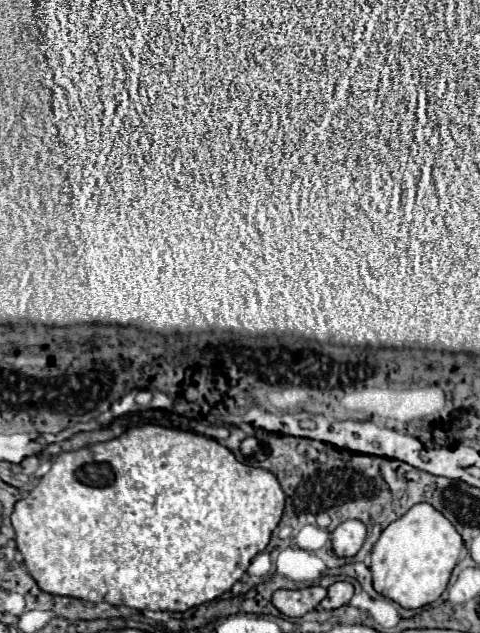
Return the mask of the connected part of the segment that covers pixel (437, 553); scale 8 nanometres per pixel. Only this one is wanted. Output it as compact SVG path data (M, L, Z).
M416 503L400 519L392 521L372 549L374 589L406 609L418 609L436 601L448 585L450 573L464 549L460 533L430 503Z

